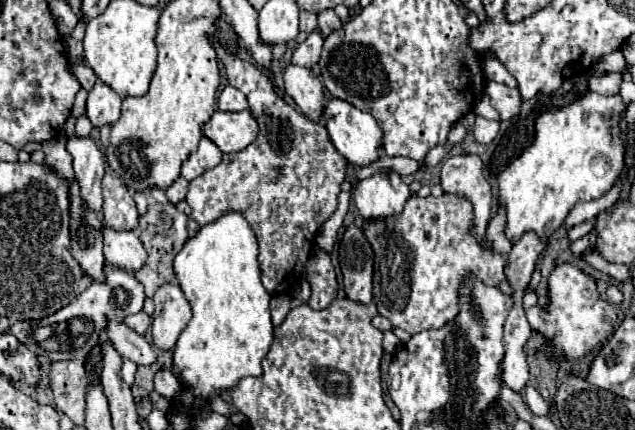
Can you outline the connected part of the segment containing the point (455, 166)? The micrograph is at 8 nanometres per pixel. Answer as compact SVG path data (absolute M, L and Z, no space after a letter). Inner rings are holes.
M452 155L446 157L440 171L440 185L444 193L464 197L474 207L472 235L482 245L486 235L486 225L490 219L492 203L491 186L482 175L482 161L478 155Z

